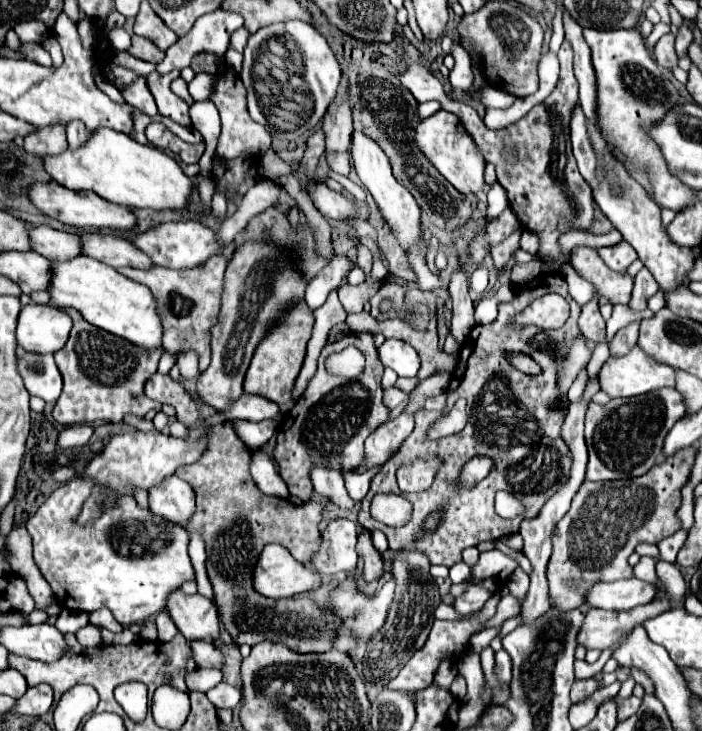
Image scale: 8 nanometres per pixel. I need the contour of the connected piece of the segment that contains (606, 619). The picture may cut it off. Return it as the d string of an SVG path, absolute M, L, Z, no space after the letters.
M655 599L647 605L639 605L629 611L605 611L605 609L589 609L585 613L581 631L577 633L577 645L585 649L607 649L617 643L625 631L643 621L663 613L669 609L667 599Z

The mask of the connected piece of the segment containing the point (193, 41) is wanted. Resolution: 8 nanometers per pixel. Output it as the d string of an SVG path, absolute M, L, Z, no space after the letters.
M217 9L213 13L203 15L195 21L193 29L181 37L173 47L167 49L165 59L161 65L157 65L159 73L169 73L173 69L185 69L191 65L191 59L201 53L217 53L223 55L229 47L229 37L235 29L243 25L241 15L227 13L223 9Z

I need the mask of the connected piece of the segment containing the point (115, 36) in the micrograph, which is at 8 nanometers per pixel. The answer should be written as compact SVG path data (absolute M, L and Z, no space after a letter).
M113 29L111 33L109 33L109 41L111 41L111 45L117 49L117 51L127 51L129 49L129 43L131 43L131 37L129 37L129 33L127 31L117 31L117 29Z

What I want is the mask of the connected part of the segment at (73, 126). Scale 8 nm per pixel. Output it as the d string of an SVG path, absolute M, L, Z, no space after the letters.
M73 121L67 125L67 141L69 141L69 147L79 147L87 141L87 127L81 123L81 121Z

